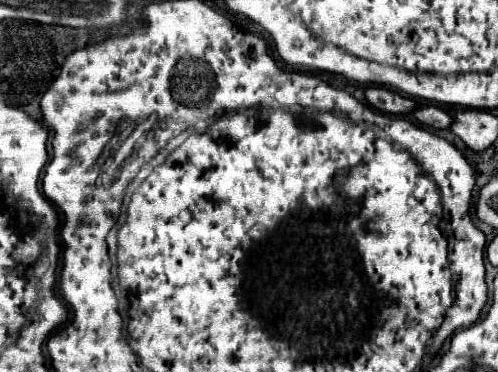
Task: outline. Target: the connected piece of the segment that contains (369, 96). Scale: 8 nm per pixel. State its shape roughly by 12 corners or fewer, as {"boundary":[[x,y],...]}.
{"boundary":[[367,88],[365,102],[387,114],[417,106],[387,88]]}

